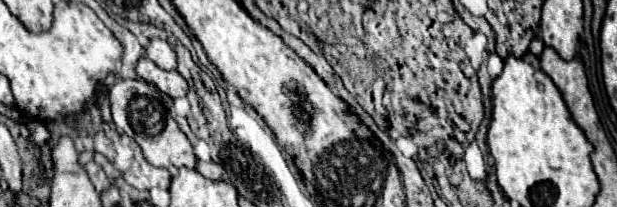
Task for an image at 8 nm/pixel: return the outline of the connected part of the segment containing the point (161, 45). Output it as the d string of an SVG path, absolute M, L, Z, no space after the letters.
M150 39L150 43L144 47L144 57L152 59L160 69L166 69L166 71L172 71L176 67L174 49L162 39Z

